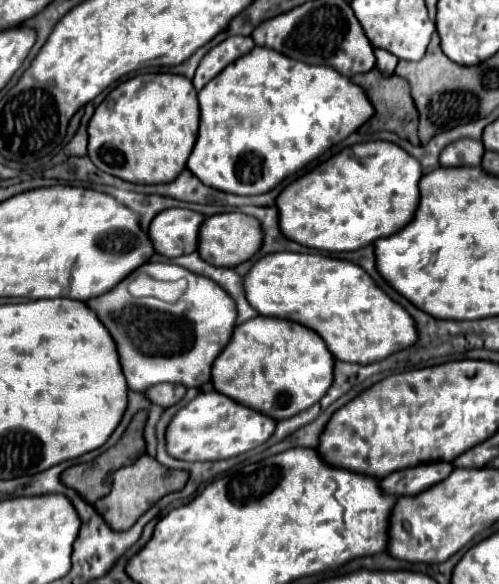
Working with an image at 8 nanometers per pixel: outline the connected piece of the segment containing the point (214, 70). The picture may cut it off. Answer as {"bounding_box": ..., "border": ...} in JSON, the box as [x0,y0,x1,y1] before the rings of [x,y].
{"bounding_box":[193,36,255,90],"border":[[[229,36],[227,40],[223,40],[221,44],[217,44],[199,64],[195,78],[193,78],[193,86],[197,90],[201,90],[211,78],[215,78],[225,66],[229,66],[233,60],[237,60],[239,56],[247,54],[251,48],[255,46],[251,36]]]}

